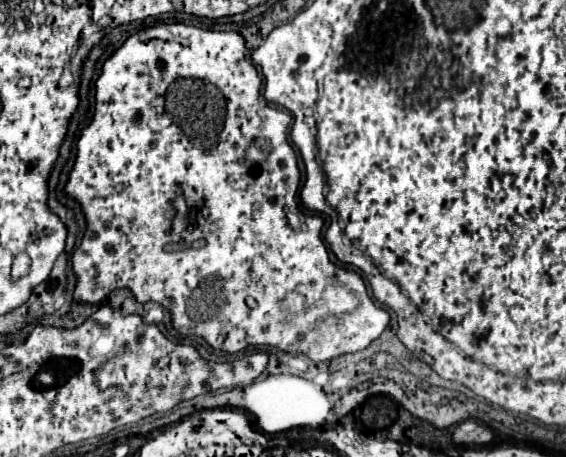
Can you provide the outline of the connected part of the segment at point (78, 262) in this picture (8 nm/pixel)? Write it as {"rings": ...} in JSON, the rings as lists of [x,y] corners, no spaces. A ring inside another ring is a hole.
{"rings":[[[174,24],[174,34],[178,34],[178,36],[182,36],[182,38],[188,38],[188,40],[190,40],[190,42],[188,42],[188,44],[180,44],[180,42],[164,42],[164,40],[150,40],[150,42],[146,42],[146,44],[144,44],[144,42],[142,42],[142,40],[140,40],[140,36],[138,36],[138,34],[136,34],[136,36],[130,36],[130,38],[128,38],[128,40],[126,40],[126,42],[124,42],[124,44],[122,44],[122,48],[118,48],[118,50],[116,50],[116,52],[114,52],[114,54],[112,54],[112,56],[110,56],[110,58],[108,58],[108,60],[106,60],[106,62],[104,62],[104,66],[102,66],[102,74],[100,74],[100,78],[98,78],[98,82],[96,82],[96,112],[94,112],[94,118],[92,118],[92,122],[90,122],[90,126],[86,126],[86,128],[84,128],[84,130],[82,130],[82,134],[80,134],[80,140],[78,140],[78,156],[76,156],[76,164],[74,164],[74,168],[72,168],[72,172],[70,172],[70,180],[68,180],[68,184],[66,184],[66,194],[68,194],[68,196],[72,196],[72,198],[76,198],[76,200],[78,200],[78,202],[80,202],[80,206],[82,206],[82,208],[84,208],[84,214],[86,214],[86,220],[88,220],[88,230],[86,230],[86,234],[84,234],[84,240],[82,240],[82,244],[80,244],[80,248],[78,248],[78,250],[74,250],[74,254],[72,254],[72,266],[74,266],[74,272],[76,272],[76,278],[78,278],[78,284],[76,284],[76,292],[74,292],[74,300],[76,300],[76,302],[92,302],[92,304],[94,304],[94,302],[96,302],[96,304],[98,304],[98,302],[100,302],[100,300],[102,300],[102,298],[104,298],[104,296],[108,296],[108,294],[110,294],[110,292],[112,292],[112,290],[116,290],[116,288],[130,288],[130,290],[132,290],[132,294],[134,294],[134,296],[136,296],[136,300],[138,300],[138,302],[158,302],[158,304],[162,304],[162,306],[164,306],[164,308],[168,308],[168,310],[170,310],[170,314],[172,314],[172,320],[174,320],[174,328],[176,328],[176,330],[178,330],[178,332],[180,332],[180,334],[184,334],[184,336],[202,336],[202,338],[204,338],[204,340],[206,340],[206,342],[208,342],[208,344],[210,344],[210,346],[212,346],[212,348],[218,348],[218,350],[226,350],[226,352],[232,352],[232,354],[234,354],[234,352],[240,352],[240,350],[244,350],[244,348],[246,348],[246,346],[252,346],[252,347],[255,347],[255,346],[276,346],[276,348],[280,348],[280,350],[284,350],[284,352],[296,352],[296,354],[306,354],[306,356],[310,356],[310,358],[312,358],[312,360],[318,360],[318,362],[324,362],[324,360],[332,360],[332,358],[336,358],[336,356],[342,356],[342,354],[348,354],[348,352],[358,352],[358,350],[362,350],[362,348],[366,348],[366,346],[368,346],[368,344],[370,344],[370,342],[372,342],[372,340],[376,340],[376,338],[378,338],[378,336],[380,336],[380,334],[382,334],[382,332],[384,332],[384,328],[386,328],[386,326],[388,326],[388,322],[390,322],[390,314],[388,314],[388,312],[384,312],[384,310],[382,310],[382,308],[378,308],[378,306],[376,306],[376,304],[374,304],[374,302],[372,302],[372,300],[370,300],[370,296],[368,296],[368,292],[366,292],[366,286],[364,286],[364,282],[362,282],[362,278],[360,278],[360,276],[358,276],[358,274],[354,274],[354,272],[350,272],[350,270],[344,270],[344,268],[338,268],[338,266],[334,266],[334,264],[332,264],[332,262],[330,262],[330,260],[328,260],[328,250],[326,250],[326,246],[324,246],[324,242],[322,242],[322,226],[324,226],[324,220],[322,220],[322,218],[320,218],[320,216],[304,216],[304,214],[302,214],[302,210],[300,210],[300,206],[298,206],[298,200],[296,200],[296,194],[298,194],[298,186],[300,186],[300,170],[298,170],[298,160],[296,160],[296,154],[294,154],[294,150],[292,150],[292,146],[290,146],[290,144],[288,144],[288,138],[286,138],[286,130],[288,130],[288,124],[290,124],[290,120],[292,120],[292,118],[290,118],[290,114],[288,114],[288,112],[284,112],[284,110],[278,110],[278,108],[272,108],[272,106],[268,106],[268,102],[266,102],[266,100],[264,100],[264,98],[262,98],[262,96],[260,96],[260,92],[258,92],[258,88],[260,88],[260,86],[262,86],[262,78],[260,78],[260,76],[258,76],[258,72],[256,72],[256,68],[254,68],[254,66],[252,66],[252,64],[248,64],[248,62],[246,62],[246,58],[244,58],[244,50],[246,50],[246,46],[244,46],[244,38],[242,38],[242,36],[240,36],[240,34],[238,34],[238,32],[210,32],[210,30],[202,30],[202,28],[196,28],[196,26],[186,26],[186,24]],[[172,208],[175,208],[175,210],[176,210],[176,212],[177,212],[177,213],[178,213],[178,214],[177,214],[177,216],[176,216],[176,217],[175,217],[175,218],[174,218],[174,219],[173,219],[173,221],[172,221],[172,220],[170,220],[170,212],[172,212]],[[189,208],[192,208],[192,212],[194,212],[194,216],[196,216],[196,226],[188,226],[188,228],[184,228],[184,224],[183,224],[183,222],[181,222],[181,221],[182,221],[182,220],[183,220],[183,219],[184,219],[184,218],[185,218],[185,216],[186,216],[186,214],[187,214],[187,213],[188,213],[188,211],[189,211]]]}

